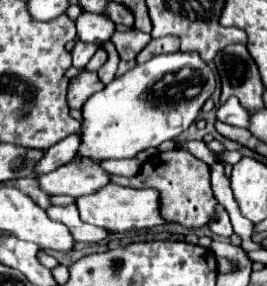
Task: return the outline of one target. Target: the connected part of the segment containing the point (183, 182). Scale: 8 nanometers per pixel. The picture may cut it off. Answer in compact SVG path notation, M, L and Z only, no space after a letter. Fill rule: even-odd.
M175 148L169 152L159 152L151 160L143 162L139 172L135 176L115 176L109 174L111 182L119 186L131 186L131 188L155 188L159 192L159 214L163 216L165 222L177 222L185 228L199 228L209 224L213 218L213 208L217 204L213 190L211 190L211 174L209 166L189 154L187 150Z

